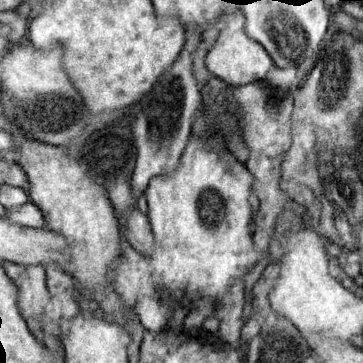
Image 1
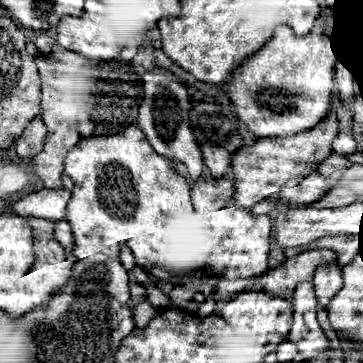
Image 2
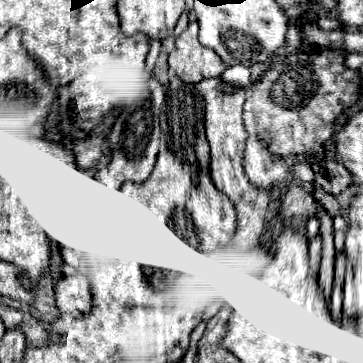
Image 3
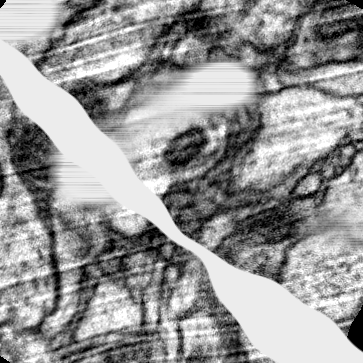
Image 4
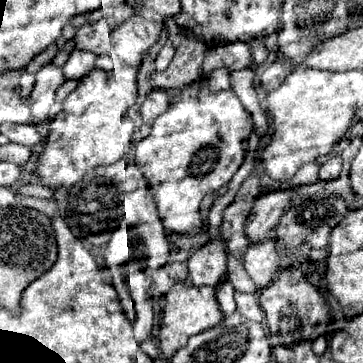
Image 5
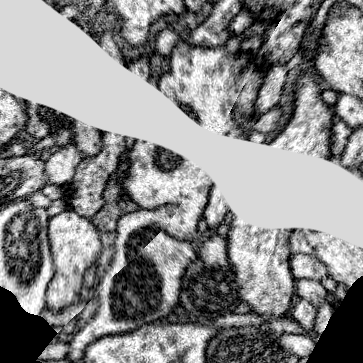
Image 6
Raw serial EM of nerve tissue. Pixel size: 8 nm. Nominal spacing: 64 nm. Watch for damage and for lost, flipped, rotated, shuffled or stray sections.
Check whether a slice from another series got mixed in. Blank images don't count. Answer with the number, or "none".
none

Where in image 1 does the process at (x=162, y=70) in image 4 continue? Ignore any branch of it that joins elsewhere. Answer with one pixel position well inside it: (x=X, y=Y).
(x=140, y=237)

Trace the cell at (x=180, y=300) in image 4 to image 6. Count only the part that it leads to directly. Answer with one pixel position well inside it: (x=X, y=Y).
(x=61, y=167)

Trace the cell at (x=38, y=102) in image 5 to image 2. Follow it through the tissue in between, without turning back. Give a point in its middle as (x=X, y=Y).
(x=328, y=281)

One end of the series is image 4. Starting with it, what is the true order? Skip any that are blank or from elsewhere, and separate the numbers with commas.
4, 5, 6, 1, 3, 2

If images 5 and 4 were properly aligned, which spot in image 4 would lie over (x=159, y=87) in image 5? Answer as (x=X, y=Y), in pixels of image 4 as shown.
(x=164, y=61)

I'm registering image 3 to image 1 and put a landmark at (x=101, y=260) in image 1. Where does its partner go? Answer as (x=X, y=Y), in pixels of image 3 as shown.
(x=47, y=283)

